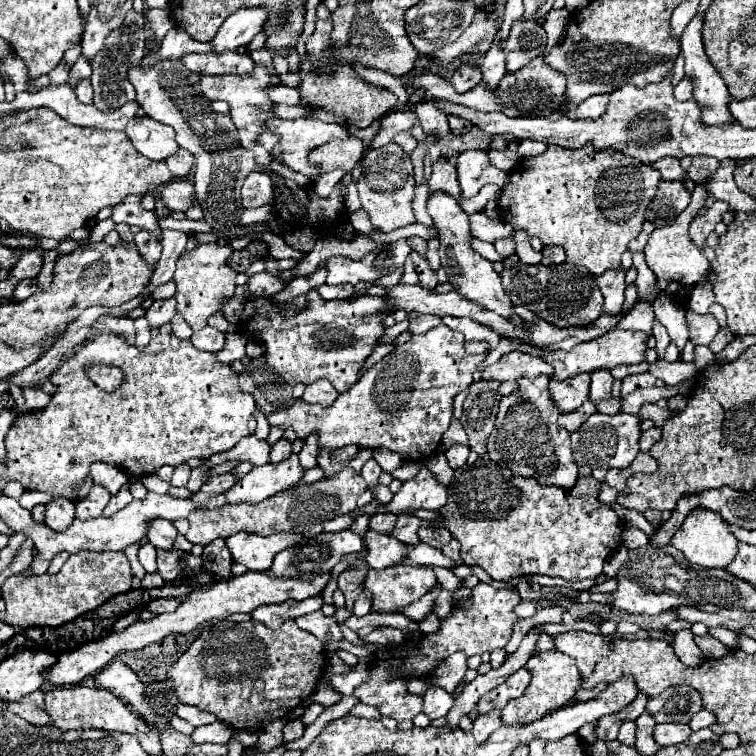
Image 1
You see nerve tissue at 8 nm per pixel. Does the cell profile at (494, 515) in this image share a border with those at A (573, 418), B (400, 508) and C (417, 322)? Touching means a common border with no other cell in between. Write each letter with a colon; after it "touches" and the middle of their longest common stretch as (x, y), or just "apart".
A: apart
B: touches (446, 499)
C: apart

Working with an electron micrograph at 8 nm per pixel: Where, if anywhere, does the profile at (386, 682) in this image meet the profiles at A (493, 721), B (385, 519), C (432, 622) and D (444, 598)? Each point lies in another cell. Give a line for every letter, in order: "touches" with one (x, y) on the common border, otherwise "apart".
A: apart
B: apart
C: touches (433, 632)
D: touches (447, 614)

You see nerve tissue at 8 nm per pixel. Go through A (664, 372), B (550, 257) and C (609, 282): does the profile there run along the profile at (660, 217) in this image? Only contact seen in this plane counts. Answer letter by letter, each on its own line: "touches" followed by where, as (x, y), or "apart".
A: apart
B: apart
C: apart

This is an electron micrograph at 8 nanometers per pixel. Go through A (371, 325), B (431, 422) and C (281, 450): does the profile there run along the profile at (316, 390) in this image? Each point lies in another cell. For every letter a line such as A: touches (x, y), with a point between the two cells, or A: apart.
A: touches (327, 380)
B: touches (320, 404)
C: apart

